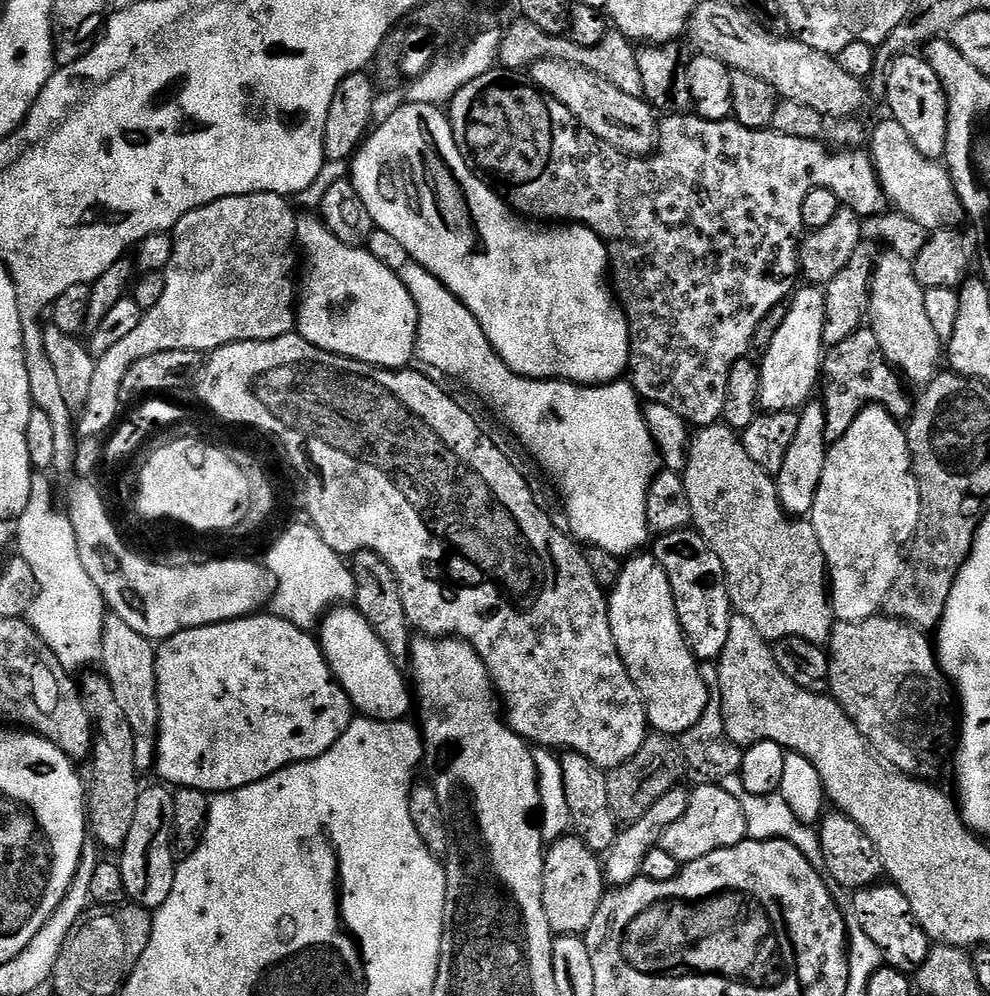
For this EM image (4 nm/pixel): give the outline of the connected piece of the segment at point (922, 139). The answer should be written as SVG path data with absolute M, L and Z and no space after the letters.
M901 54L891 61L886 68L886 93L888 92L888 108L891 119L898 122L898 126L902 126L902 130L906 130L906 134L910 134L910 142L914 142L914 146L918 150L918 154L922 154L926 158L939 161L943 157L946 150L946 122L948 121L948 103L946 102L946 94L942 90L942 82L938 82L938 74L934 74L934 70L928 65L927 59L916 57L916 54Z

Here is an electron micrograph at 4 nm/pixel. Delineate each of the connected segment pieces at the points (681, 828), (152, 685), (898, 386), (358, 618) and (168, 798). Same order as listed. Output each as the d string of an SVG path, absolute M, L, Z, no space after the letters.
M719 784L699 785L691 789L686 814L664 831L659 848L666 854L674 854L681 865L694 862L698 858L706 858L714 850L729 848L740 844L748 836L746 830L746 814L742 814L742 806L734 794L726 794Z
M115 613L105 615L103 622L100 666L114 690L114 699L122 710L122 718L134 734L136 771L151 773L156 763L156 741L160 739L160 711L156 697L156 654L153 641L137 634Z
M861 326L844 342L829 347L823 353L822 392L823 388L822 403L826 416L825 438L828 442L842 439L863 408L869 406L885 408L891 416L904 422L909 419L914 407L913 401L911 399L908 401L908 396L904 393L905 381L884 357L878 338L874 338L872 329L868 326Z
M354 606L334 607L324 616L318 628L318 643L333 678L359 715L385 722L409 715L412 700L405 673L400 673L401 665L393 660L382 638L374 634L370 622Z
M145 787L138 798L138 810L134 810L134 822L130 825L130 834L126 834L124 847L119 849L118 863L122 870L122 882L127 899L131 903L139 904L145 910L161 908L172 889L171 883L164 882L160 892L152 881L152 843L160 831L165 831L166 821L172 811L173 793L167 787L160 788Z

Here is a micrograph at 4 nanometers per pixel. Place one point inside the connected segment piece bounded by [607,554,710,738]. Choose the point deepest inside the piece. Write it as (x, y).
(643, 618)

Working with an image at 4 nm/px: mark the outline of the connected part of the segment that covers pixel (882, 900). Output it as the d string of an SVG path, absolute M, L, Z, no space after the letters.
M880 882L871 888L859 889L853 896L856 897L853 898L852 904L856 907L857 918L860 919L860 924L858 924L859 931L867 934L870 942L874 942L874 946L878 946L878 950L882 950L884 964L894 970L909 974L915 973L921 968L926 962L928 953L932 951L934 944L922 930L918 918L914 918L914 910L910 910L910 901L906 899L906 894L902 894L902 890L891 882Z

